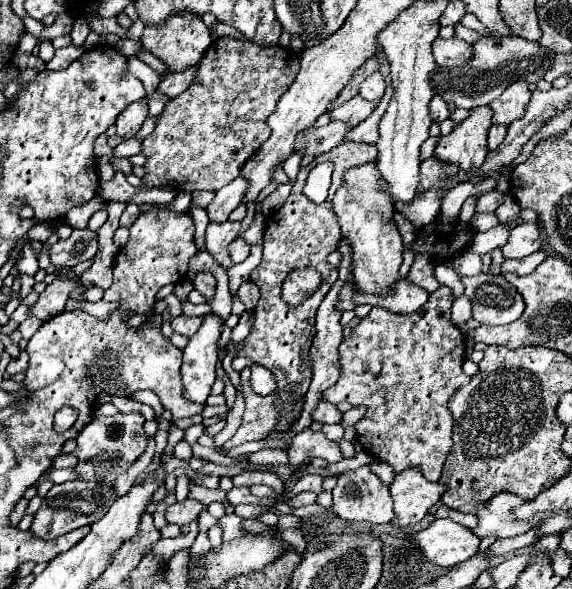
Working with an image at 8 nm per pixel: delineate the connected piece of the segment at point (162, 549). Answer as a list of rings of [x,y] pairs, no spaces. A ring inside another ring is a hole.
[[[198,519],[192,521],[189,527],[193,527],[193,529],[188,535],[181,535],[172,539],[161,538],[153,548],[145,552],[145,555],[153,553],[155,556],[162,558],[164,562],[168,563],[178,551],[188,550],[197,538],[199,534]]]

